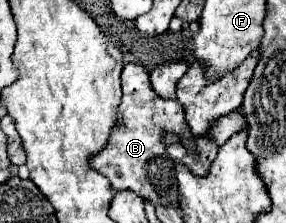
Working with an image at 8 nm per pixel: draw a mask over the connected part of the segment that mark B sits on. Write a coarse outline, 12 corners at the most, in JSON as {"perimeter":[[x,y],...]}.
{"perimeter":[[122,70],[120,124],[90,166],[112,190],[178,206],[164,134],[196,154],[178,100]]}

